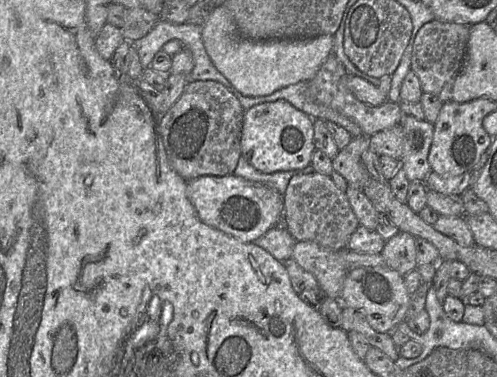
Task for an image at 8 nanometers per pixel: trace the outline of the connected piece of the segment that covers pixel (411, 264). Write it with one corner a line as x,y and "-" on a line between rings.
399,232
396,236
386,241
381,252
386,266
403,277
414,271
418,266
415,238
409,233

